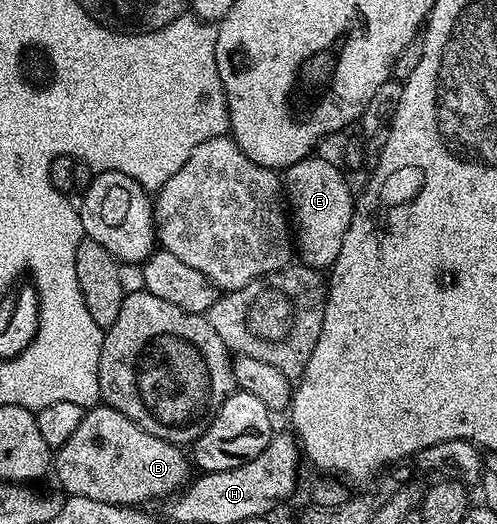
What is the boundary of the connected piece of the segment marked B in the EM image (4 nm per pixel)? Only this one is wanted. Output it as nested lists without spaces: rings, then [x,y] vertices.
[[[95,406],[84,411],[73,438],[54,453],[53,476],[54,472],[68,497],[143,506],[146,500],[174,497],[188,483],[193,468],[180,445],[149,434],[117,410]]]

